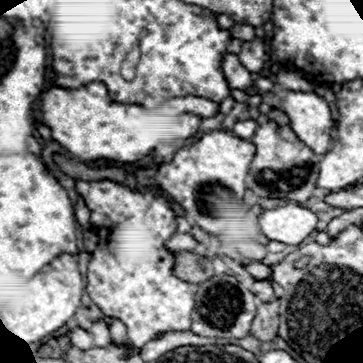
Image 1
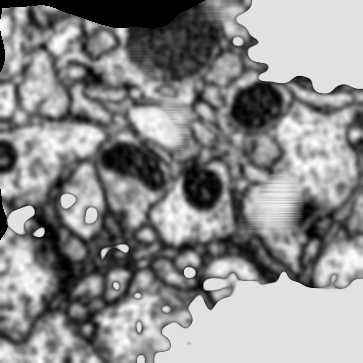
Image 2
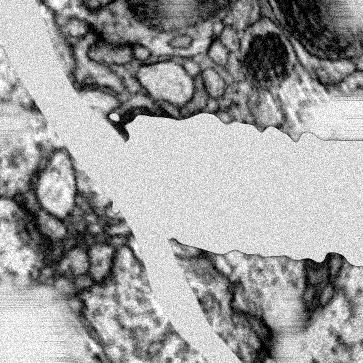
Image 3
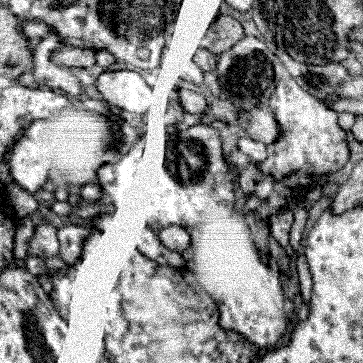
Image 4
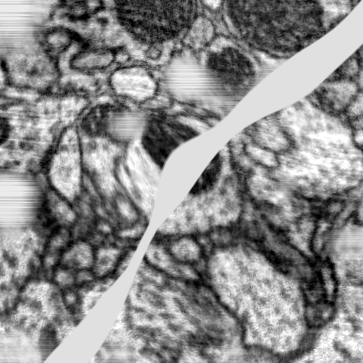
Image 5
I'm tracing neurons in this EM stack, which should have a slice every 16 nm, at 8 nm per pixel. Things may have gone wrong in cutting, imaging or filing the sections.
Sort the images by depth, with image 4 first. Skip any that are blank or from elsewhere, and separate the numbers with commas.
4, 5, 3, 2, 1

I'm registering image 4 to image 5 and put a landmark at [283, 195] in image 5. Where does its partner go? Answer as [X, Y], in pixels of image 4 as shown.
[269, 187]

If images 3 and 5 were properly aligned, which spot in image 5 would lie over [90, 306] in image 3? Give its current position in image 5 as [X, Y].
[86, 299]

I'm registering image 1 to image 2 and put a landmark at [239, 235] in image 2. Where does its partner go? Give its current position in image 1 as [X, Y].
[149, 178]

